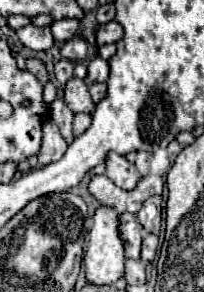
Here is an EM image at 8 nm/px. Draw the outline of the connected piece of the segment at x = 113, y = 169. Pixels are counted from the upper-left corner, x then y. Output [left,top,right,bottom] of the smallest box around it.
[106,153,142,191]

